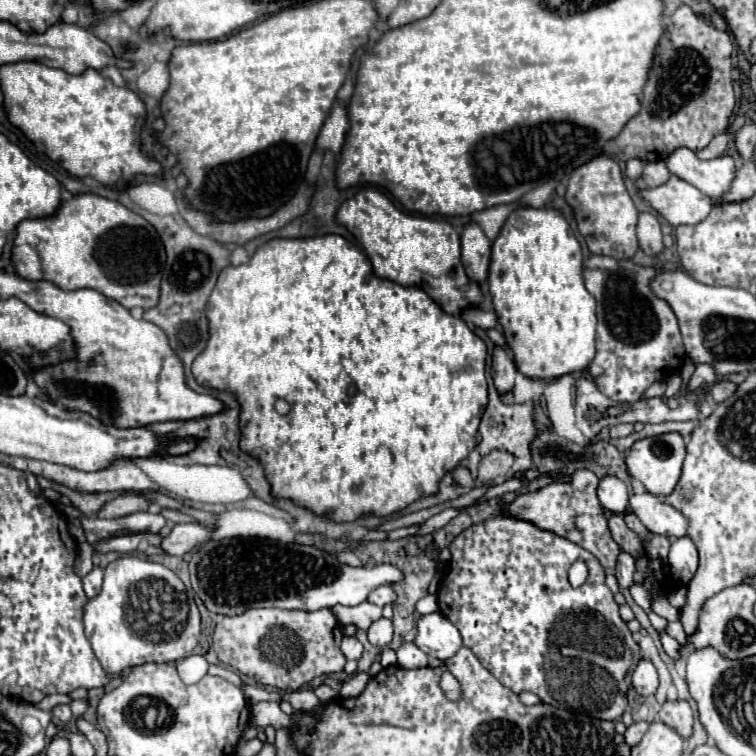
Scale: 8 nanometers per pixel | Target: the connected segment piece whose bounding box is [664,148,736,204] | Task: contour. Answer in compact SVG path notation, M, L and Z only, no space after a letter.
M680 148L672 152L664 162L672 174L694 184L716 204L722 202L722 196L728 194L732 180L736 178L736 162L730 156L720 156L704 162L698 160L692 150Z

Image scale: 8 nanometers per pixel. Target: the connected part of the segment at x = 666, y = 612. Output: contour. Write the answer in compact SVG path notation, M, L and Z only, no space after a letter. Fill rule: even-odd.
M660 598L660 602L652 602L652 610L656 614L660 614L662 618L666 618L668 622L674 622L680 618L680 610L676 610L674 606L670 606L670 602L666 598Z

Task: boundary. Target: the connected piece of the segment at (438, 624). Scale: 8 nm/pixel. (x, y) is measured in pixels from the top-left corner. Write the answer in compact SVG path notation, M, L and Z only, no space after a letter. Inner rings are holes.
M434 612L418 620L418 634L414 644L432 658L448 660L462 646L462 638L448 618L444 618L440 612Z

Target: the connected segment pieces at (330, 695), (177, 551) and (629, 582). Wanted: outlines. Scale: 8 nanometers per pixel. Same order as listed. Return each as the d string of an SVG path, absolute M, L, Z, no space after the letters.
M322 684L322 686L314 688L314 694L316 694L324 704L328 704L328 702L332 702L332 700L336 700L336 698L338 698L338 692L336 692L336 690L332 690L332 688L330 688L330 686L326 686L326 684Z
M198 522L174 524L172 532L162 540L160 548L164 550L164 554L170 554L170 556L184 556L194 546L202 544L206 540L206 536L210 536L210 532L204 530L204 526Z
M620 552L618 556L618 566L616 566L616 578L620 584L620 590L628 590L630 586L634 586L634 572L636 572L636 564L634 558L630 554Z

